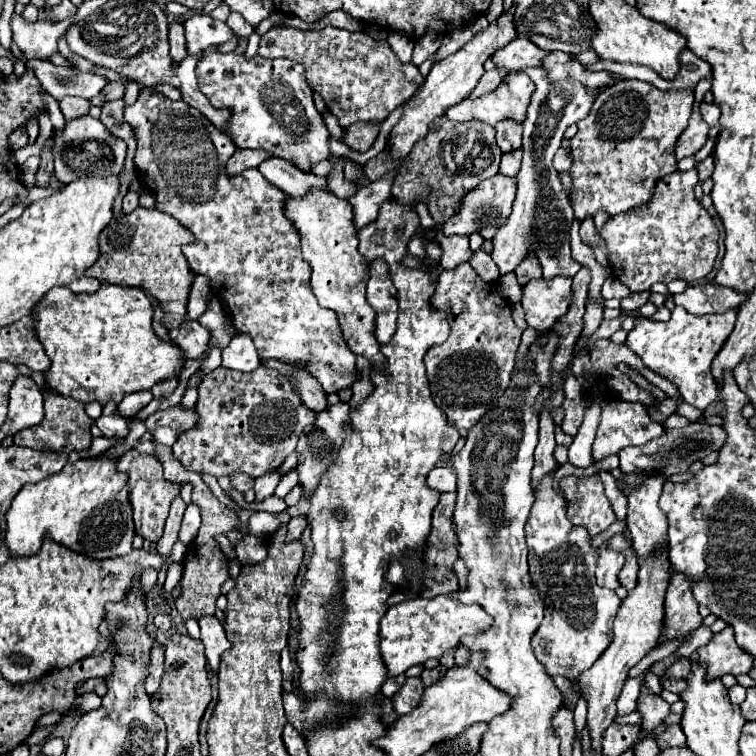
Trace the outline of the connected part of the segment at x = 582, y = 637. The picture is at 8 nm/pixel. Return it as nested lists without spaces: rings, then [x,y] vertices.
[[[553,475],[545,477],[541,485],[535,489],[535,503],[529,513],[525,533],[527,533],[527,545],[529,545],[529,573],[531,581],[537,587],[541,599],[545,599],[545,617],[535,631],[531,639],[531,647],[535,651],[535,657],[547,667],[547,673],[551,677],[567,677],[575,679],[581,675],[581,671],[589,669],[599,655],[609,647],[613,639],[613,619],[617,615],[617,609],[621,605],[619,597],[603,587],[597,587],[595,583],[595,569],[597,569],[597,547],[591,545],[591,537],[585,531],[585,527],[577,527],[569,523],[565,515],[565,499],[551,487]]]

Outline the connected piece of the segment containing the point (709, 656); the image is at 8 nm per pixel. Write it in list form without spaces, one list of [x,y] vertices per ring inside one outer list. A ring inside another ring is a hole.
[[[727,625],[721,633],[713,635],[713,639],[697,649],[697,663],[707,667],[707,681],[723,677],[727,673],[737,675],[737,667],[741,665],[741,675],[749,673],[753,667],[753,659],[741,651],[735,643],[733,629]]]

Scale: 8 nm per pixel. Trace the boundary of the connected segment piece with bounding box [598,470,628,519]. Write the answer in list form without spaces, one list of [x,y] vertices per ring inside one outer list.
[[[608,471],[598,473],[617,519],[625,519],[627,515],[627,498],[616,487],[615,478]]]

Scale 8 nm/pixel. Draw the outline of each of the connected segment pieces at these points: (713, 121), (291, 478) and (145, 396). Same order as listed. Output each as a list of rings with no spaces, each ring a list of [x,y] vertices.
[[[701,101],[699,111],[701,111],[705,123],[711,127],[709,137],[717,137],[717,135],[719,135],[719,107],[713,105],[713,103],[705,103],[705,101]]]
[[[291,471],[291,473],[283,475],[281,481],[279,481],[279,485],[277,485],[277,489],[275,489],[275,495],[277,495],[279,499],[283,499],[297,483],[299,483],[299,481],[297,481],[297,471]]]
[[[139,391],[137,395],[125,395],[125,399],[119,403],[119,413],[129,419],[133,417],[137,411],[141,411],[149,401],[151,401],[151,391]]]

